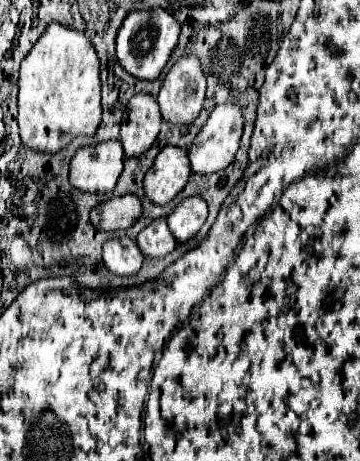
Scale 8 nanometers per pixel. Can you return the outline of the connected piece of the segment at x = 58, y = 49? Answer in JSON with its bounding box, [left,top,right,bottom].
[19,22,101,154]

